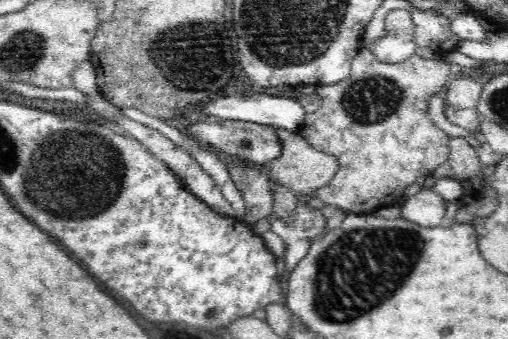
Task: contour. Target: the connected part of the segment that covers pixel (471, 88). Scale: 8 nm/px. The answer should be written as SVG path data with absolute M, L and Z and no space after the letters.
M466 76L453 77L442 94L444 104L457 110L475 108L480 100L481 86Z

